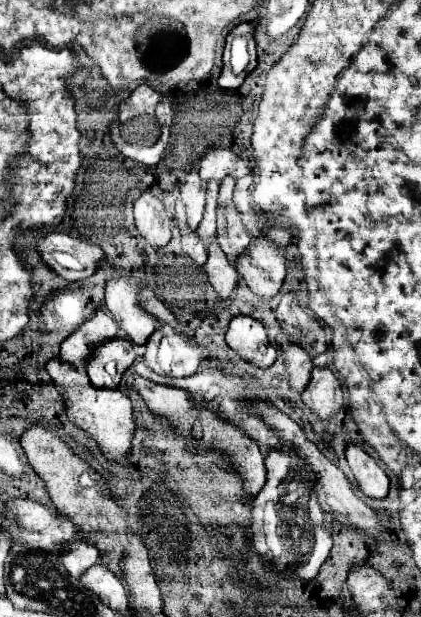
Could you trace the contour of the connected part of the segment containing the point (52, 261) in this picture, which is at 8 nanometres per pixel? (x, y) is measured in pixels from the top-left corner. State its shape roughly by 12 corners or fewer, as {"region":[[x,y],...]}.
{"region":[[67,233],[37,241],[43,261],[67,281],[87,279],[101,261],[101,247]]}

